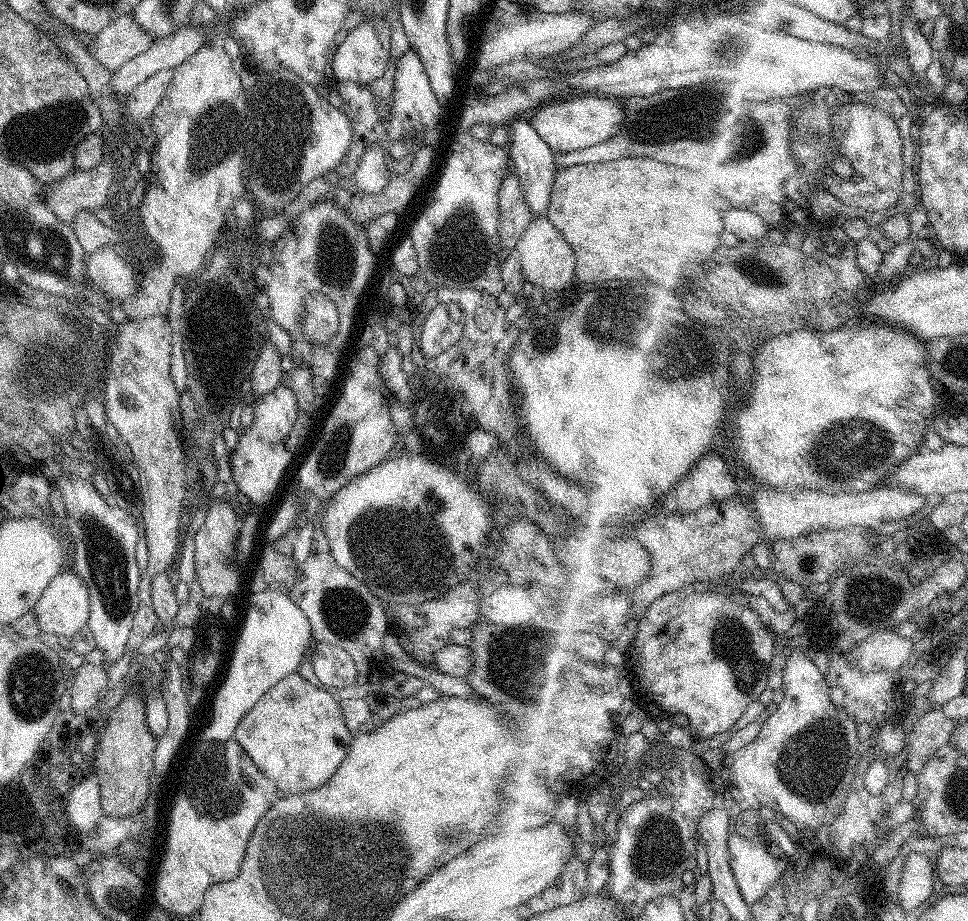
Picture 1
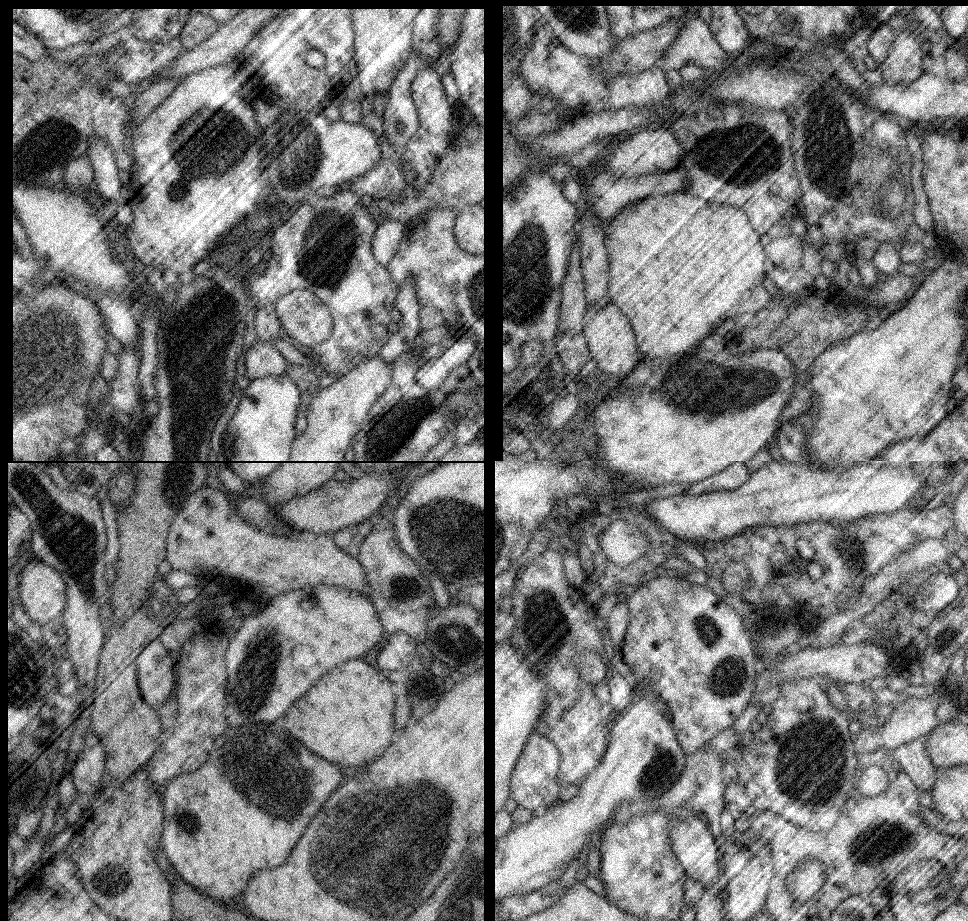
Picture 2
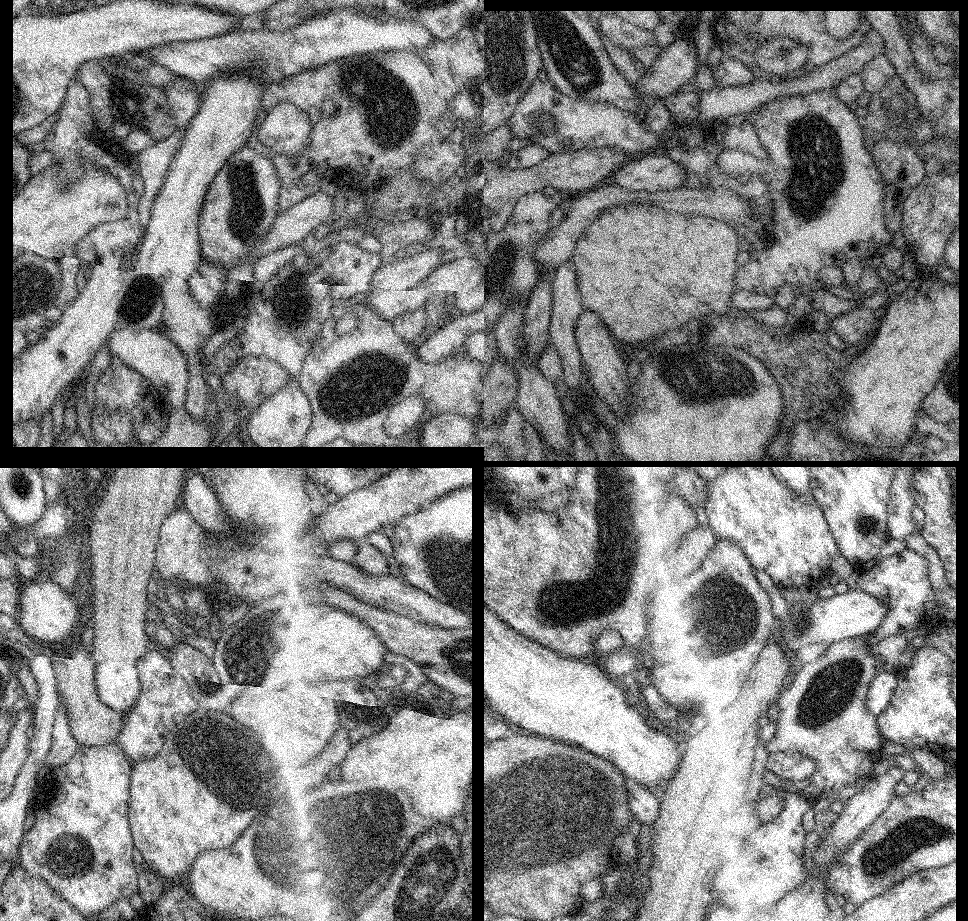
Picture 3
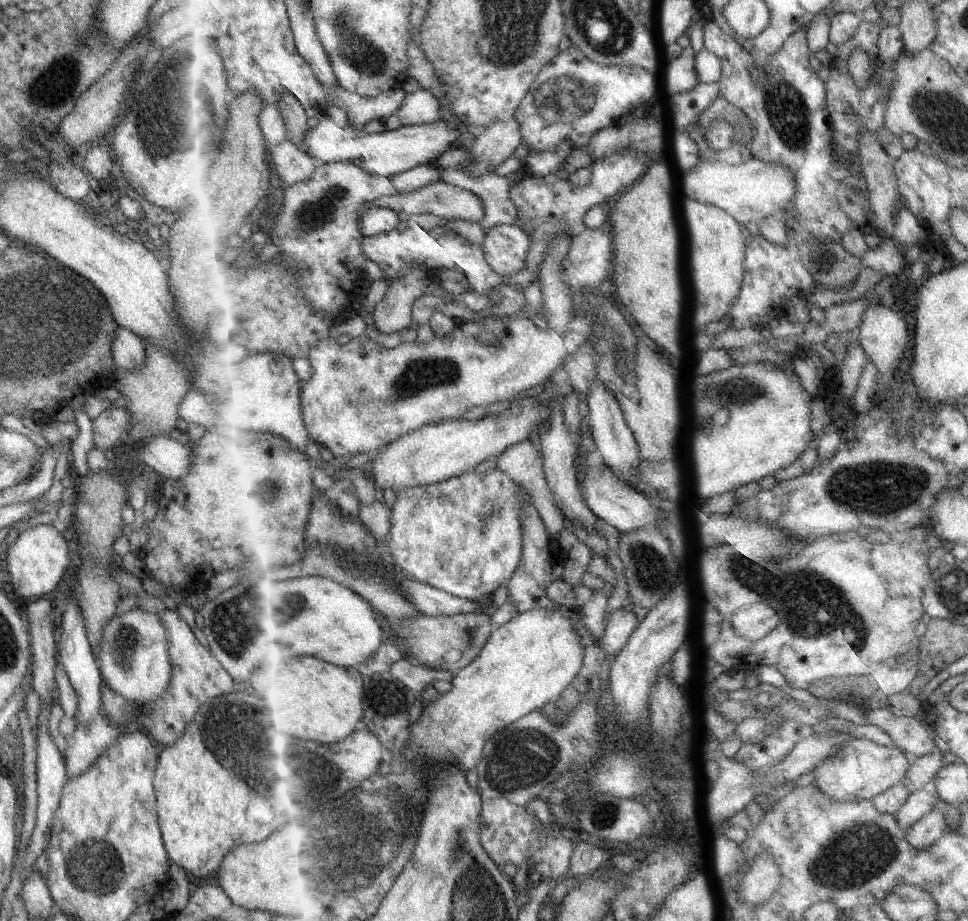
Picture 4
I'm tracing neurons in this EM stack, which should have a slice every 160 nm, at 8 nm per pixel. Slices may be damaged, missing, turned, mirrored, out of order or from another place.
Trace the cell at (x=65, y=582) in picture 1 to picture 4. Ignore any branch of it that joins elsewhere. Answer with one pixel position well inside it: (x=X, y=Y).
(x=35, y=565)

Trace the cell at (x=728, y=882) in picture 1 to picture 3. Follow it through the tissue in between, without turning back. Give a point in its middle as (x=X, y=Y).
(x=153, y=355)

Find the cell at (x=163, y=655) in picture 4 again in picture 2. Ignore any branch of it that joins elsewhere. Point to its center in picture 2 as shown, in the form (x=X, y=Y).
(x=156, y=678)

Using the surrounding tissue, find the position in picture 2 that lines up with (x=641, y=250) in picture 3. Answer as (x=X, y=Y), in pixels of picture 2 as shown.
(x=665, y=247)

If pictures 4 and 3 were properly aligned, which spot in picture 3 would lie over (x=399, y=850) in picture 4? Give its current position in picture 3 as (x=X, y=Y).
(x=357, y=870)

